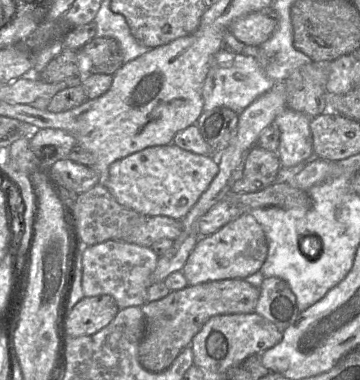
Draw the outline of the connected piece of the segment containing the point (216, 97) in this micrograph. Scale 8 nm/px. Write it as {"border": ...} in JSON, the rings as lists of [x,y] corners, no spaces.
{"border":[[[221,49],[213,57],[204,80],[203,109],[210,111],[218,107],[226,107],[240,115],[257,98],[268,92],[274,84],[256,58]]]}

